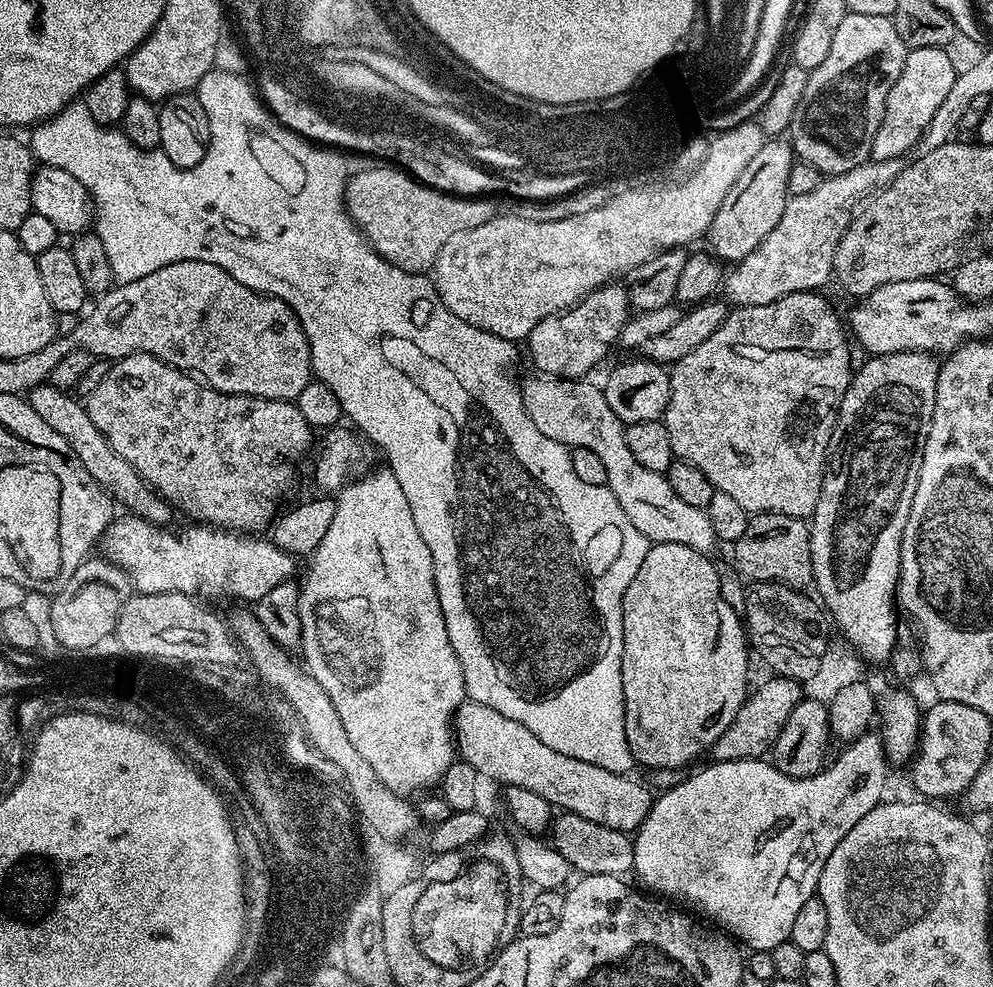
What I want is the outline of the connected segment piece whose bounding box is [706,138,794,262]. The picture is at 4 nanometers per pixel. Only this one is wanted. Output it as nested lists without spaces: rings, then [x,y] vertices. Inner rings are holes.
[[[772,138],[754,154],[754,159],[742,170],[738,182],[730,186],[730,194],[722,198],[722,206],[718,206],[718,214],[714,214],[714,222],[708,227],[706,241],[712,249],[711,255],[721,262],[738,262],[746,258],[778,226],[778,218],[782,218],[782,210],[786,210],[790,199],[788,183],[790,170],[794,163],[792,145],[787,139]]]

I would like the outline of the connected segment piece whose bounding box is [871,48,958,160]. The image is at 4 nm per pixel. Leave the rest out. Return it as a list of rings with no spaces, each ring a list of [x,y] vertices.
[[[914,48],[909,51],[902,74],[898,74],[898,82],[894,82],[886,98],[882,126],[878,126],[878,134],[874,134],[871,159],[900,160],[915,149],[926,126],[930,126],[930,118],[934,118],[938,106],[942,106],[946,93],[956,81],[958,68],[952,65],[948,54],[943,48]]]

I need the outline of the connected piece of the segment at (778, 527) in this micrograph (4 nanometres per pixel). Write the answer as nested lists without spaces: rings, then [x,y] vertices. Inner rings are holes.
[[[761,512],[753,515],[748,533],[731,545],[730,552],[736,559],[736,568],[748,582],[779,582],[788,587],[804,590],[812,584],[812,559],[810,558],[809,525],[799,516],[787,516],[781,512]]]

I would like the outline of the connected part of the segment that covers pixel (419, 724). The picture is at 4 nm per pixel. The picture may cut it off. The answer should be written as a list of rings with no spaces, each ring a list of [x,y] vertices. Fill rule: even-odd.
[[[391,470],[372,472],[361,480],[353,479],[340,488],[335,497],[336,509],[330,530],[326,538],[322,538],[322,546],[312,553],[308,568],[308,581],[303,581],[300,589],[300,617],[302,618],[302,638],[300,648],[304,657],[302,663],[308,672],[316,679],[318,686],[330,694],[330,702],[336,701],[344,723],[348,725],[347,732],[352,737],[353,744],[369,755],[377,771],[384,776],[384,781],[396,787],[402,787],[403,793],[412,790],[419,793],[421,788],[432,790],[441,783],[447,768],[451,766],[457,755],[454,743],[453,720],[456,711],[465,703],[464,675],[462,666],[454,654],[454,646],[450,646],[450,638],[446,634],[446,618],[442,618],[442,606],[438,602],[436,579],[434,578],[434,562],[430,558],[430,550],[426,550],[426,542],[422,542],[422,534],[418,534],[418,525],[414,522],[414,514],[410,514],[410,502],[406,502],[406,494],[402,494],[402,486],[398,486],[398,478],[394,478]],[[415,636],[425,636],[428,641],[423,644],[416,640],[410,641]]]

